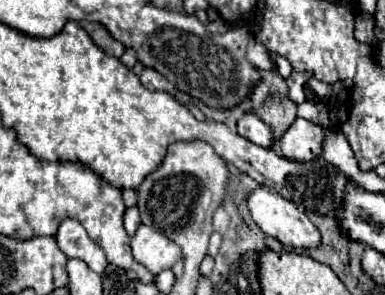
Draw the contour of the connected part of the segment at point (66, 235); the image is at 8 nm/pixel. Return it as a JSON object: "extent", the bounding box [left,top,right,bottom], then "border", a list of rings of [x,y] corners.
{"extent":[56,220,108,274],"border":[[[64,220],[56,232],[56,242],[58,248],[68,256],[68,258],[78,258],[88,264],[90,270],[96,274],[102,274],[104,268],[108,266],[104,252],[100,246],[96,246],[84,226],[76,220]]]}

